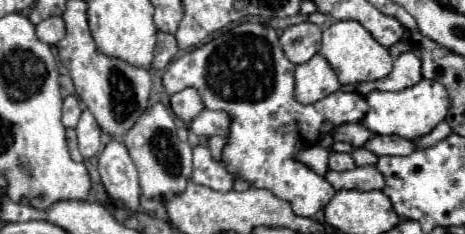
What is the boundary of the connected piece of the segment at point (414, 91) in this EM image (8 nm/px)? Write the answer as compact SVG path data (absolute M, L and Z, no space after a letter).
M421 80L419 84L405 88L401 92L381 92L373 90L365 96L369 104L367 116L361 120L365 128L369 128L375 134L397 134L409 140L417 140L425 134L429 134L439 122L445 120L449 110L449 94L441 82L435 80Z

